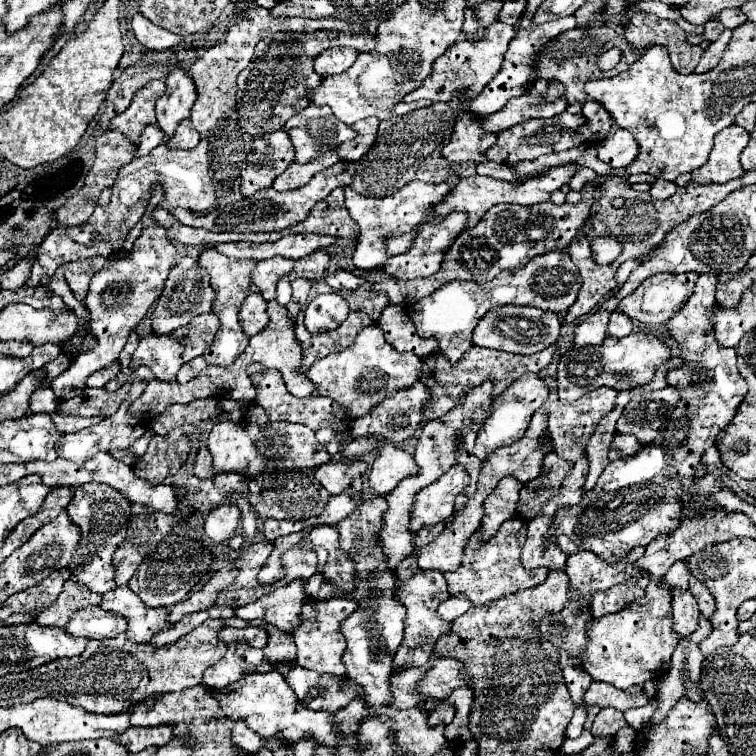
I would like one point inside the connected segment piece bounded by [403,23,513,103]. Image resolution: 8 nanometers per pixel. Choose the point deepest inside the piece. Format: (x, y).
(466, 66)

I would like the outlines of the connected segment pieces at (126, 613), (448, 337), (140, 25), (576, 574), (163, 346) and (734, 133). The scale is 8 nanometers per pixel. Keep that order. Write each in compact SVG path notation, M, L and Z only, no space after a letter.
M117 587L105 593L101 607L127 619L127 637L135 643L147 643L157 631L173 627L167 609L161 607L153 611L151 607L145 607L141 599L137 599L137 595L129 591L129 587Z
M549 251L533 257L523 269L501 271L489 283L461 283L451 281L445 287L437 289L429 297L421 299L409 307L409 317L417 327L421 337L435 337L439 341L441 353L455 365L467 351L473 347L473 329L477 321L485 317L487 311L501 305L543 305L543 311L565 313L577 299L581 285L579 271L567 251Z
M135 13L131 19L131 31L135 33L135 37L153 51L163 51L169 47L175 47L183 41L181 35L175 35L155 23L151 23L149 19L145 19L141 13Z
M635 547L625 559L617 563L607 563L593 551L579 551L567 559L567 575L571 589L581 591L585 605L589 605L591 591L605 591L617 583L624 583L627 577L635 577L639 587L647 587L649 572L633 571L633 563L643 557L645 547Z
M151 333L139 341L139 347L131 359L131 369L145 365L153 371L155 379L163 383L175 383L175 375L183 365L181 353L183 343L179 343L175 337Z
M729 125L715 135L713 149L705 165L691 171L691 181L697 185L723 185L739 179L745 171L739 163L741 151L749 143L749 133L739 125Z

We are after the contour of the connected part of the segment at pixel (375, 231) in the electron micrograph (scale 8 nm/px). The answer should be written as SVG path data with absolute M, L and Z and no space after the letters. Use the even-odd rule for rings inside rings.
M451 175L443 183L423 183L413 181L405 185L401 191L389 195L389 197L363 197L355 191L345 191L345 207L349 209L351 217L359 223L361 235L357 239L357 249L353 253L353 265L363 271L381 269L389 277L395 279L415 279L415 277L431 277L439 271L441 261L445 257L445 251L455 241L455 237L467 227L467 213L465 211L453 211L445 215L443 219L435 215L435 205L441 203L449 191L457 185L461 177ZM405 233L415 233L413 245L409 251L401 255L389 255L387 253L387 241L389 237L399 237Z

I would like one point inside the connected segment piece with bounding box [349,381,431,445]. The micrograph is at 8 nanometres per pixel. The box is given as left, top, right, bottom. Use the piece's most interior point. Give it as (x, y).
(394, 426)

